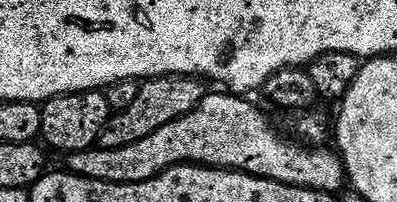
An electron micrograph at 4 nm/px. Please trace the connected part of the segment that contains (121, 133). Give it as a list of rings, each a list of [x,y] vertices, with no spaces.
[[[167,77],[143,82],[138,87],[138,96],[117,113],[111,114],[110,124],[101,128],[97,146],[103,151],[120,149],[156,133],[156,129],[164,129],[164,125],[184,117],[200,102],[204,94],[202,87],[203,84],[192,77]]]

